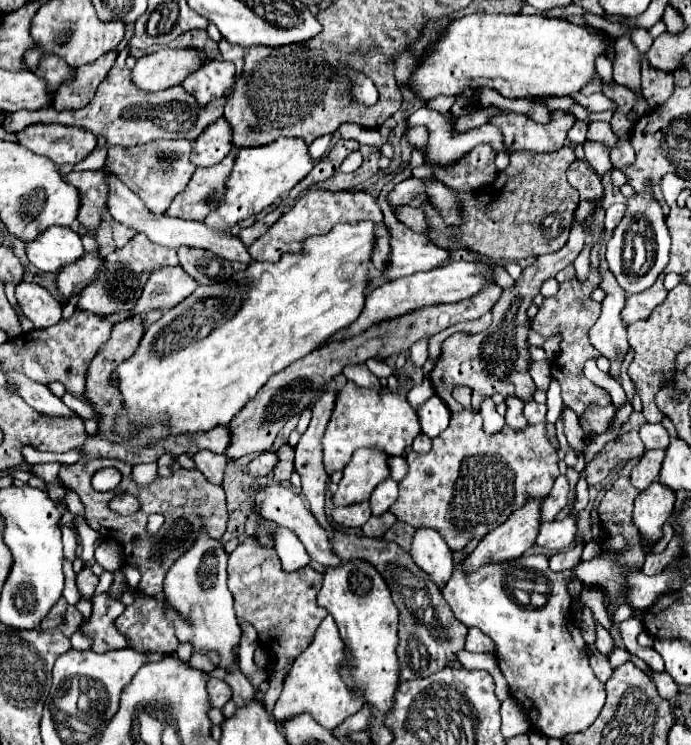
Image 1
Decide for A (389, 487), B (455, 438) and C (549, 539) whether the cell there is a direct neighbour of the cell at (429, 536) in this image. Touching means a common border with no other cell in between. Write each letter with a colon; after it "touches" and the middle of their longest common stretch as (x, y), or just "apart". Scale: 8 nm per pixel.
A: apart
B: touches (439, 534)
C: apart

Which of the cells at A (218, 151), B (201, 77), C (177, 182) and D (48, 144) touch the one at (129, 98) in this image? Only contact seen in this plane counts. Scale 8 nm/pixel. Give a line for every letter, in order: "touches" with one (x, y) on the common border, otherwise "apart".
A: touches (206, 127)
B: touches (198, 100)
C: touches (150, 142)
D: touches (59, 123)

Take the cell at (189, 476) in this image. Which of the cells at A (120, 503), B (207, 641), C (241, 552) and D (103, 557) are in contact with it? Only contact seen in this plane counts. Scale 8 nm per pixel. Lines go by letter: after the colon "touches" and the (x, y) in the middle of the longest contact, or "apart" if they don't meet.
A: touches (124, 514)
B: touches (187, 551)
C: apart
D: touches (119, 546)

